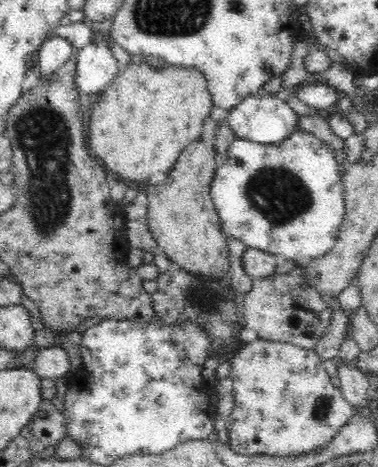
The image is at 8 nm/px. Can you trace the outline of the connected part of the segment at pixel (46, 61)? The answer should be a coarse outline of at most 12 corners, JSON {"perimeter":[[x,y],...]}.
{"perimeter":[[51,35],[41,44],[37,66],[49,76],[69,62],[75,48]]}

